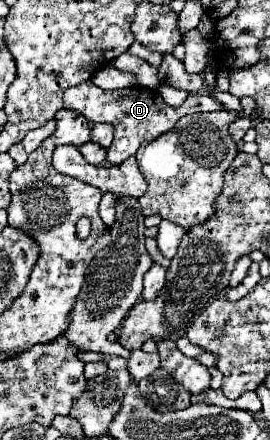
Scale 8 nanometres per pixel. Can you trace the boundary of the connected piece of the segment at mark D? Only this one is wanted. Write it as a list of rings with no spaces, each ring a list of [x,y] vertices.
[[[85,82],[81,86],[73,86],[65,90],[63,94],[65,108],[75,110],[83,114],[87,120],[99,120],[99,122],[109,122],[115,128],[115,138],[113,144],[109,146],[107,160],[111,164],[121,164],[129,156],[133,156],[143,142],[151,142],[165,134],[165,130],[171,130],[175,122],[187,114],[193,114],[195,110],[199,112],[215,112],[223,110],[223,104],[219,104],[213,96],[203,96],[203,94],[189,94],[189,98],[183,102],[183,106],[169,106],[161,98],[157,90],[149,90],[143,86],[133,86],[133,88],[123,88],[123,90],[101,90],[93,82]]]

